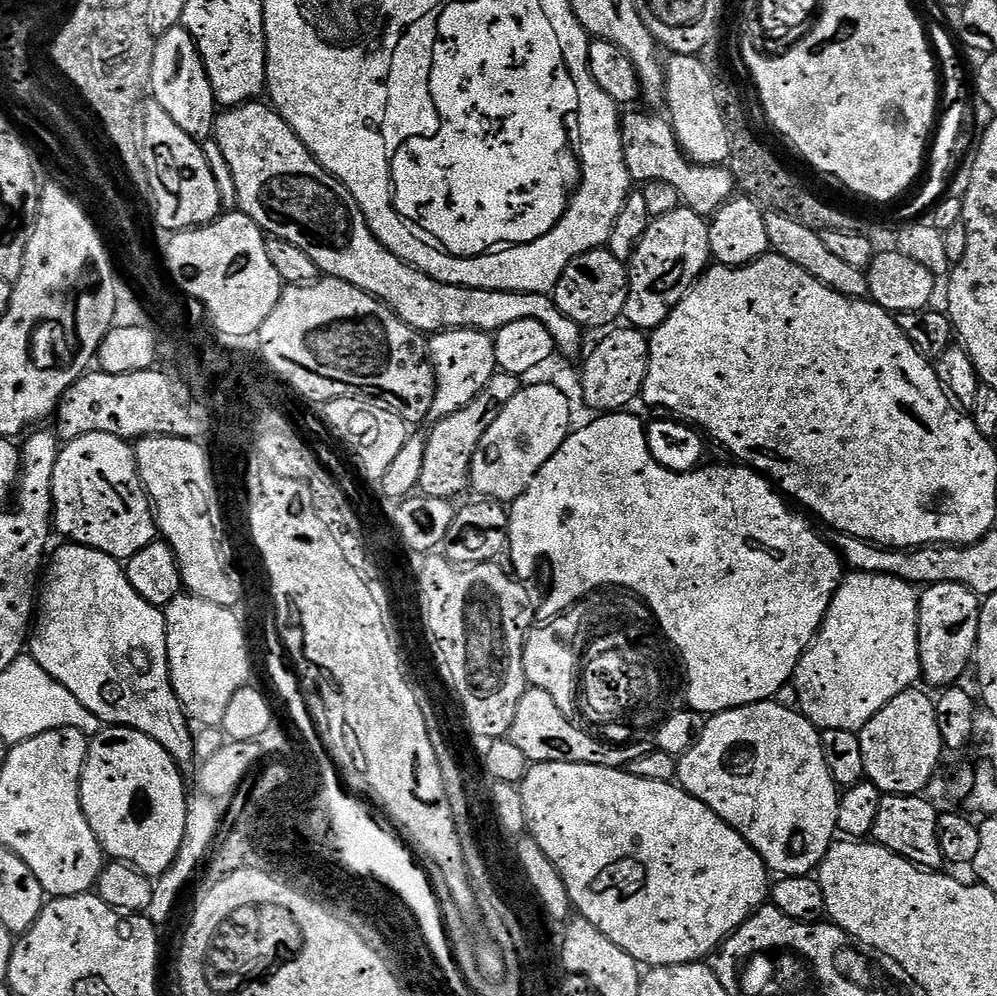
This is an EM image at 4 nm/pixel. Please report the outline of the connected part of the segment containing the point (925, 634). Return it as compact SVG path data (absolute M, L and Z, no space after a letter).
M942 582L941 584L929 584L919 593L920 605L918 606L918 638L920 639L920 674L923 683L933 684L936 690L943 690L953 687L964 676L964 671L969 671L970 665L973 663L976 654L976 643L978 642L978 626L980 625L980 605L981 597L976 595L974 590L970 590L966 586L962 586L958 582Z

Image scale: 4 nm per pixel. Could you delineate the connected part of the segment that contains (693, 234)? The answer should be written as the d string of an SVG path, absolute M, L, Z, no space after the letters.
M683 206L675 208L670 214L657 216L648 225L642 242L636 244L636 250L630 261L628 277L628 298L623 319L633 328L651 330L662 326L672 311L688 296L688 291L696 285L696 281L704 275L712 260L710 250L709 221L705 217L694 214L694 210Z

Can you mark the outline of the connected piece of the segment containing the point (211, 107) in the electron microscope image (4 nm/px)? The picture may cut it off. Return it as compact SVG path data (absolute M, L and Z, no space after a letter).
M172 28L158 37L152 63L150 96L155 103L162 106L162 110L166 110L166 114L170 114L174 122L178 122L178 126L182 126L182 130L186 130L186 134L194 138L208 138L213 135L218 105L200 51L187 28Z

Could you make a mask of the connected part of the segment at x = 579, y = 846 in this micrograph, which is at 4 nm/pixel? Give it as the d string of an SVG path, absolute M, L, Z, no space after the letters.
M546 762L532 764L524 779L518 784L522 794L522 806L526 806L526 832L538 846L542 846L542 854L554 862L558 874L562 874L562 882L566 882L566 890L570 894L573 909L583 919L589 920L614 946L622 946L626 954L630 954L641 966L652 968L673 968L676 964L694 964L712 955L712 951L725 940L728 935L752 913L757 912L770 900L770 873L764 859L734 830L725 820L718 818L710 806L698 802L690 793L672 782L654 782L646 778L631 776L626 770L607 768L606 766L586 766L570 762Z

